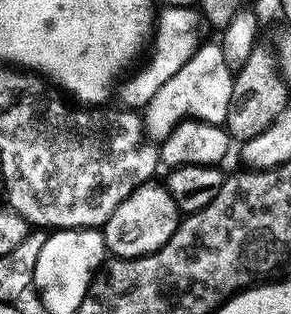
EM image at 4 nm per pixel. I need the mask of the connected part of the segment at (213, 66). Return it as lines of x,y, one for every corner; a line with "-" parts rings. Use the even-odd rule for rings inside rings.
216,43
201,44
189,61
181,69
174,71
174,75
170,75
170,79
166,79
162,87
158,87
158,95
154,95
154,99
143,106
145,134
153,142
159,143
166,139
166,135
170,135
170,131
174,131
178,122
185,119
224,125
228,119
233,76
234,72
223,59
221,46

